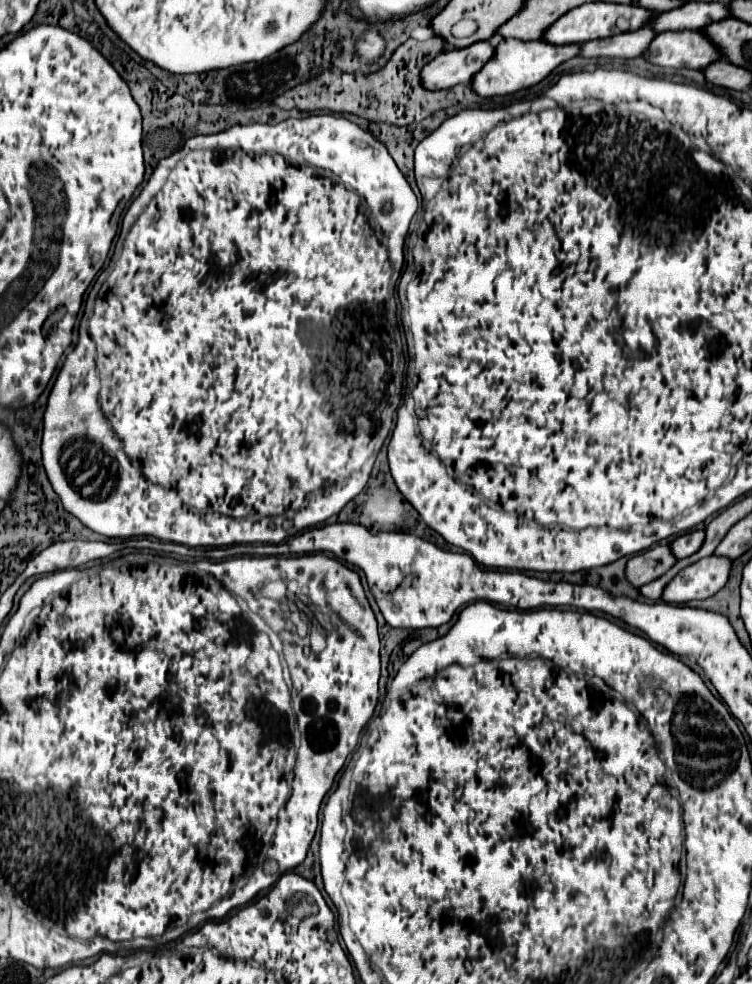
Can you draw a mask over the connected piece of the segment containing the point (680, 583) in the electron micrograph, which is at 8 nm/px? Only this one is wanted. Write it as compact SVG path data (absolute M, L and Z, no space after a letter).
M709 556L687 566L669 582L663 600L671 604L683 604L691 600L705 600L717 594L729 580L731 560L727 556Z

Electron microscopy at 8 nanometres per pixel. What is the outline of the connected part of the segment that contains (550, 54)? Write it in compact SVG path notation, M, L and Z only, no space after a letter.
M509 38L501 40L495 48L495 56L479 70L477 76L473 76L473 90L477 90L477 94L481 96L505 96L521 88L529 88L541 82L561 62L577 56L579 52L581 52L581 44L555 46L545 40L539 40L539 42L521 42L521 40L509 40Z

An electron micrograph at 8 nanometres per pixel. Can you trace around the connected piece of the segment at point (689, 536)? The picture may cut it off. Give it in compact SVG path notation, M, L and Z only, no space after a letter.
M691 530L683 536L679 536L673 544L671 544L671 550L677 558L687 558L691 554L695 554L701 546L703 546L703 540L705 540L705 530Z

